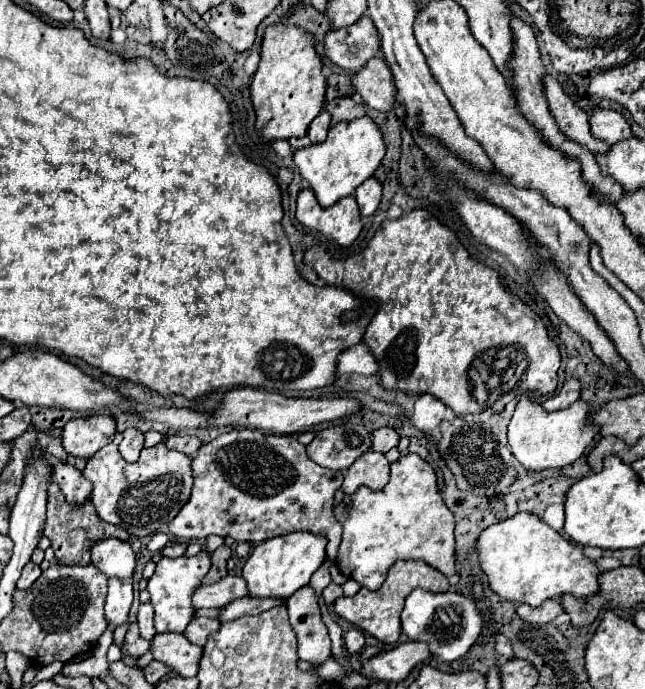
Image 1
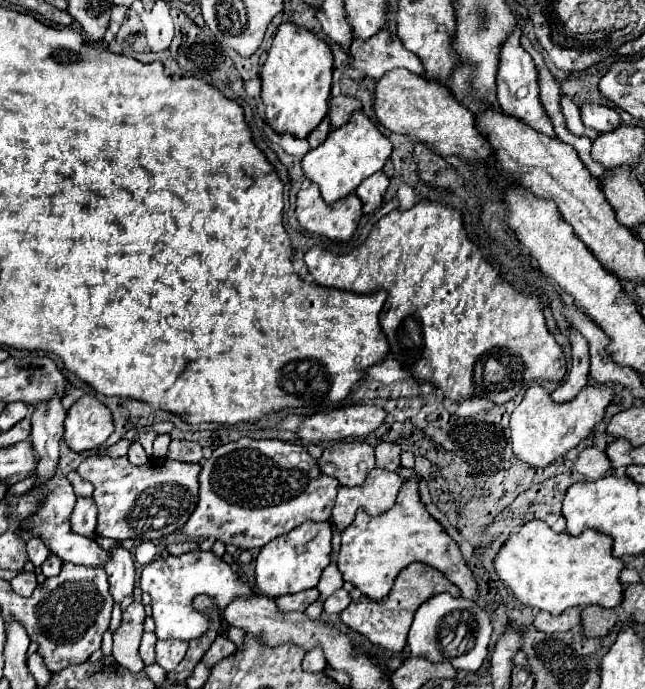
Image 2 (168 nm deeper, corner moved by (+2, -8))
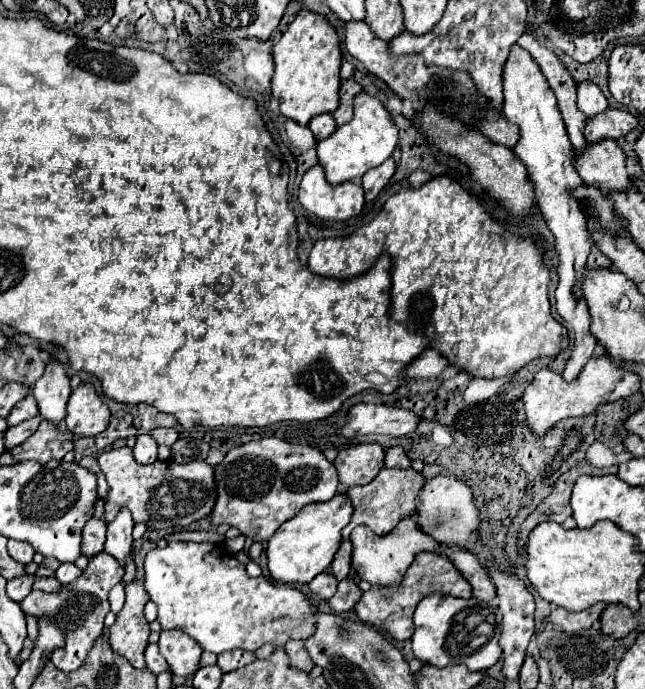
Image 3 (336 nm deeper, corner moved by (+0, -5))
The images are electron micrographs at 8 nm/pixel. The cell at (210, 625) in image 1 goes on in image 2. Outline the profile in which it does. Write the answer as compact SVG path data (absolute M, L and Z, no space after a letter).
M221 636L213 642L213 646L209 648L209 652L205 654L205 658L203 658L203 664L207 664L209 668L213 668L215 664L219 664L223 658L227 658L227 656L231 656L233 652L235 652L237 648L235 648L235 644L231 642L231 640L221 640Z

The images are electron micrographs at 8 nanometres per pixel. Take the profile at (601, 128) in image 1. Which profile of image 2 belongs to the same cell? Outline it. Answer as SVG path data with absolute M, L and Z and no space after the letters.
M585 102L581 106L581 120L585 126L595 128L597 132L609 132L621 124L619 114L613 108L593 102Z

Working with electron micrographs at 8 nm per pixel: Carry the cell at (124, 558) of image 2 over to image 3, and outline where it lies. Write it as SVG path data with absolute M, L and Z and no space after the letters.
M121 509L117 519L107 525L107 541L103 551L111 553L123 567L127 565L127 559L133 553L133 537L131 537L133 525L135 523L127 509Z

